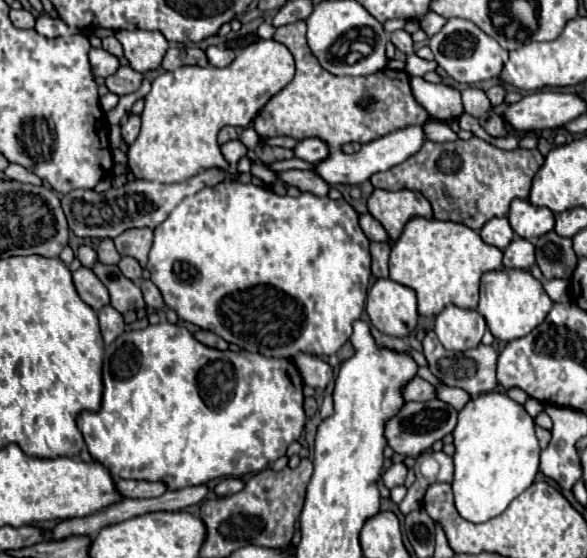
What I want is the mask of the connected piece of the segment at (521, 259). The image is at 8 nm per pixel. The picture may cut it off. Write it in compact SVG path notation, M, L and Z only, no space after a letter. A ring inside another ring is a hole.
M516 236L504 248L504 268L530 270L532 264L534 264L534 246L532 246L532 242Z

